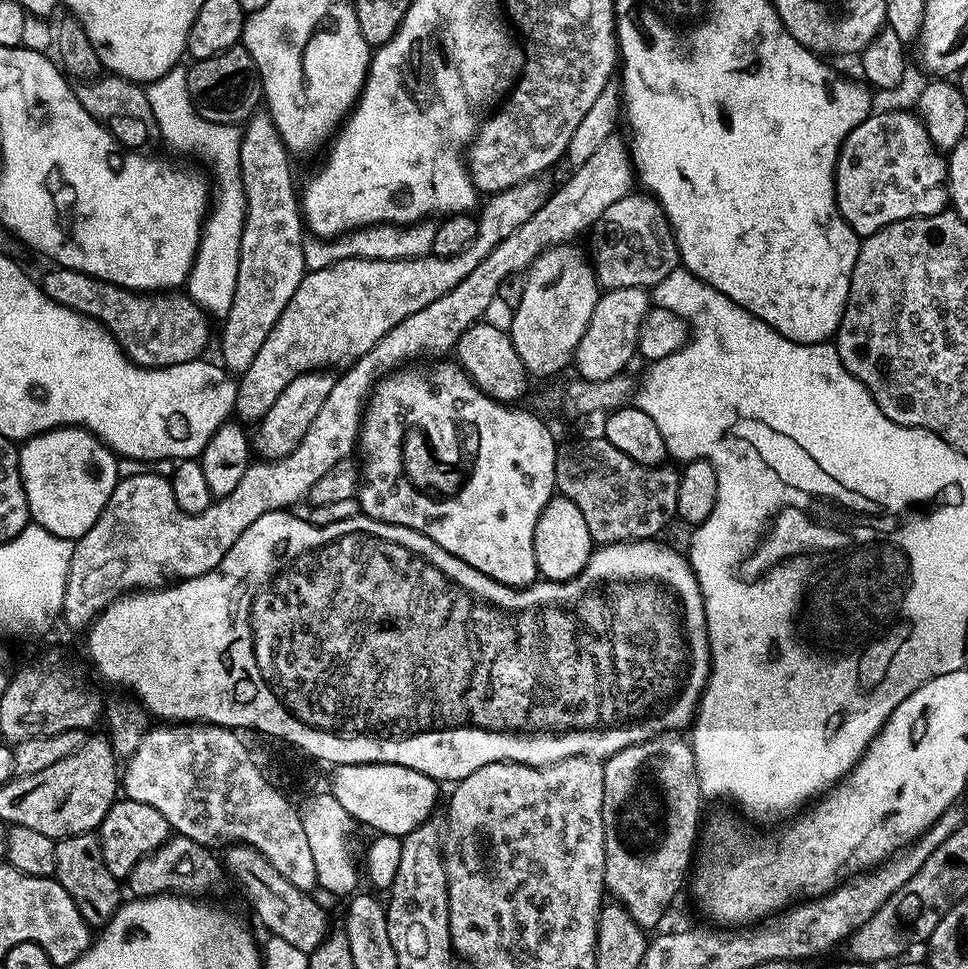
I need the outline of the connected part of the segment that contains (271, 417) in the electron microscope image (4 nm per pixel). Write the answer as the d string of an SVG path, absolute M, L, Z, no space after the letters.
M331 371L303 372L298 378L294 378L294 382L290 382L290 386L286 386L286 390L282 390L282 394L278 394L274 406L270 406L270 410L266 410L266 414L255 425L254 452L257 457L280 460L286 454L290 454L290 450L294 450L298 442L302 442L302 438L306 438L306 430L310 430L310 422L314 422L318 410L322 410L322 402L326 402L330 390L334 390L336 376L328 372Z

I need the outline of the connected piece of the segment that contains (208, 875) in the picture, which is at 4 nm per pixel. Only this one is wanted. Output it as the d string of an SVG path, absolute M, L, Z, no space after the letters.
M179 834L169 835L162 846L158 846L149 856L143 856L126 877L126 888L133 897L162 896L175 894L189 898L200 898L216 884L218 856L211 847L194 842Z

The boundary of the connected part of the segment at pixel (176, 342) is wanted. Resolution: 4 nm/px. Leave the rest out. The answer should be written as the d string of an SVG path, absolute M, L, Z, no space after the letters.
M59 266L49 267L42 280L45 295L75 312L99 320L104 329L120 344L122 351L142 368L165 368L182 362L201 359L208 344L210 316L187 294L168 290L163 294L148 295L119 288L78 270Z

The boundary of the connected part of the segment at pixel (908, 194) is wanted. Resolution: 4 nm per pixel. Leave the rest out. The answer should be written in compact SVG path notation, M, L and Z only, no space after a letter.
M880 112L854 126L836 159L836 205L842 218L863 238L899 220L945 211L948 202L948 162L930 139L919 115L912 112Z

